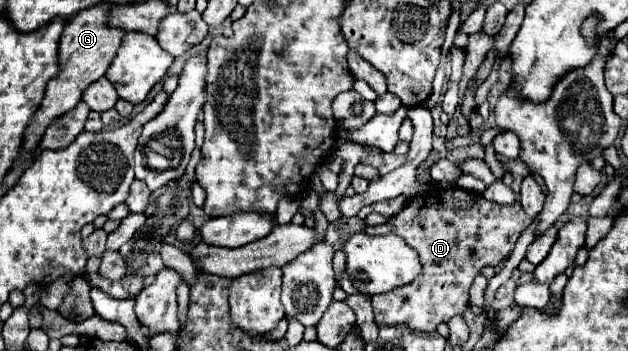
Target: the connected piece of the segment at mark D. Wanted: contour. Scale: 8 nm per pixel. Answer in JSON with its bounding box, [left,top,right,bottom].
[366,193,532,333]

